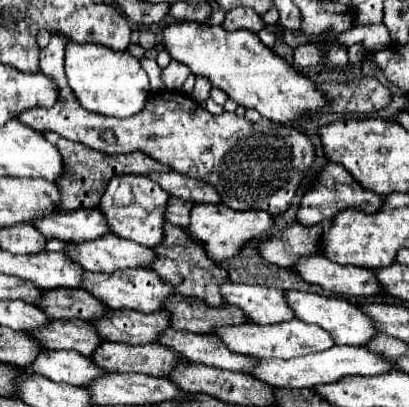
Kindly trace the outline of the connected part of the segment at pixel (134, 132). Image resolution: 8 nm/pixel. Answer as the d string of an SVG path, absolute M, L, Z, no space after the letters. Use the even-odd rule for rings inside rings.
M53 35L49 45L41 51L41 71L59 83L57 105L43 109L29 109L17 117L21 123L31 125L37 131L55 131L71 141L79 141L91 149L103 153L133 153L141 151L163 165L169 165L177 173L205 181L221 193L221 201L235 209L261 209L273 217L285 213L295 197L305 173L315 161L315 145L311 139L297 129L285 125L273 125L273 121L251 123L235 113L211 115L197 101L185 93L161 91L151 95L149 105L137 117L101 117L99 113L89 113L77 105L77 97L69 89L63 75L63 51L67 37ZM113 131L115 143L105 143L103 133Z

